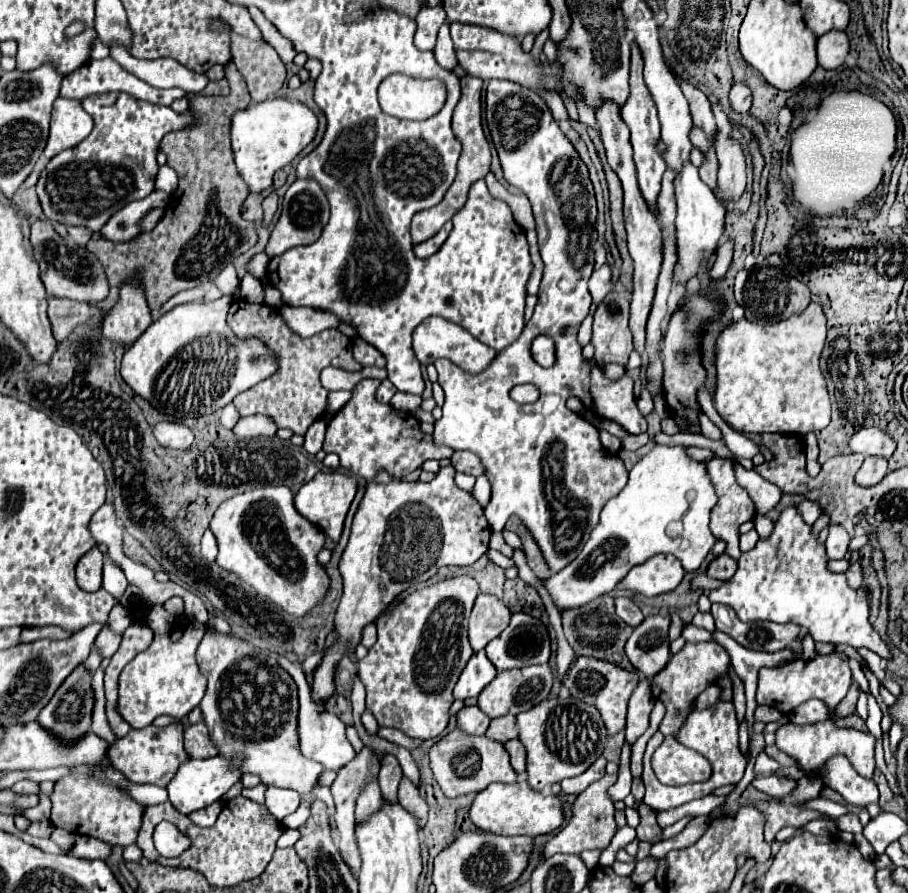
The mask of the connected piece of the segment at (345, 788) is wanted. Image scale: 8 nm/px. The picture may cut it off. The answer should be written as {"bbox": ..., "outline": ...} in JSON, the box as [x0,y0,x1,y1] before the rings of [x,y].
{"bbox":[331,746,379,876],"outline":[[[365,746],[365,748],[359,752],[359,756],[355,756],[349,764],[345,764],[345,766],[339,770],[337,780],[335,780],[333,786],[331,786],[331,792],[333,792],[333,798],[335,798],[335,808],[337,808],[337,812],[335,812],[335,822],[337,822],[337,830],[339,830],[339,836],[341,836],[341,840],[339,840],[339,850],[341,850],[343,858],[345,858],[345,864],[349,866],[349,870],[351,870],[355,876],[357,876],[357,872],[359,872],[359,868],[361,868],[361,854],[359,854],[357,840],[355,840],[355,820],[353,820],[355,800],[357,800],[361,788],[363,788],[369,780],[373,780],[373,778],[377,776],[377,772],[379,772],[379,760],[377,760],[377,758],[373,756],[373,752]]]}

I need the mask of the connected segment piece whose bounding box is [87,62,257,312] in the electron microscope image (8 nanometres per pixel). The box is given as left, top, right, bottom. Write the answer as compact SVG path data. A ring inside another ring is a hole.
M233 62L225 64L225 74L231 86L229 96L193 96L189 108L197 122L191 128L165 134L159 144L159 150L167 154L167 164L179 174L179 186L171 194L171 202L159 224L151 232L137 236L131 244L109 240L89 240L87 244L87 250L97 254L105 266L111 286L123 284L131 274L143 280L153 312L177 292L215 280L227 264L257 244L255 224L243 222L239 214L239 206L249 196L249 186L239 176L231 150L231 116L247 108L251 98Z

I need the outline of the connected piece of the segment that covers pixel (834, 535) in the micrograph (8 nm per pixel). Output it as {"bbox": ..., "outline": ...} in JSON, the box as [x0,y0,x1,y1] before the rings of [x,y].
{"bbox":[825,526,851,560],"outline":[[[831,526],[831,528],[829,528],[829,538],[827,538],[827,542],[825,542],[829,558],[831,558],[831,560],[835,560],[835,558],[845,558],[847,548],[849,548],[849,542],[851,542],[851,536],[847,534],[847,530],[845,530],[843,526]]]}

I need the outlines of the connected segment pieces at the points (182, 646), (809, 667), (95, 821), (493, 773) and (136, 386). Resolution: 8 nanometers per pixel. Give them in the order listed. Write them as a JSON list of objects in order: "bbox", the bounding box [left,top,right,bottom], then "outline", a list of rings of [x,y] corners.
[{"bbox":[117,606,207,730],"outline":[[[153,606],[145,620],[155,638],[151,646],[145,652],[137,654],[119,676],[117,712],[133,730],[151,726],[151,722],[163,714],[173,718],[187,716],[201,702],[207,686],[207,680],[197,670],[195,662],[195,650],[205,634],[205,626],[199,622],[191,622],[183,630],[183,638],[179,642],[171,642],[171,614],[167,610],[163,610],[161,606]]]},{"bbox":[756,652,853,720],"outline":[[[834,652],[829,655],[818,655],[811,662],[802,659],[775,666],[773,668],[763,667],[758,673],[756,701],[759,706],[775,706],[781,710],[781,714],[789,714],[799,704],[817,698],[823,700],[829,708],[829,718],[835,720],[835,708],[845,698],[853,682],[851,668],[848,665],[848,657],[842,652]]]},{"bbox":[51,754,145,848],"outline":[[[107,754],[97,764],[71,768],[71,774],[55,782],[55,792],[51,794],[51,802],[53,802],[51,822],[57,828],[63,828],[71,834],[93,836],[105,844],[125,848],[137,840],[145,807],[134,801],[133,796],[125,788],[93,778],[95,766],[111,766]]]},{"bbox":[429,730,517,798],"outline":[[[453,730],[431,748],[429,756],[431,756],[431,770],[435,774],[435,780],[439,782],[447,798],[477,794],[493,782],[511,784],[517,780],[517,774],[509,764],[509,754],[505,746],[501,742],[489,740],[487,736],[469,736],[461,730]]]},{"bbox":[121,296,277,420],"outline":[[[223,296],[215,302],[187,302],[165,312],[141,334],[141,338],[137,338],[137,342],[133,342],[133,346],[127,348],[121,362],[123,380],[159,412],[171,414],[177,420],[211,414],[233,402],[237,394],[267,380],[277,372],[277,358],[273,358],[275,354],[259,338],[241,340],[231,332],[225,322],[231,302],[231,296]]]}]

